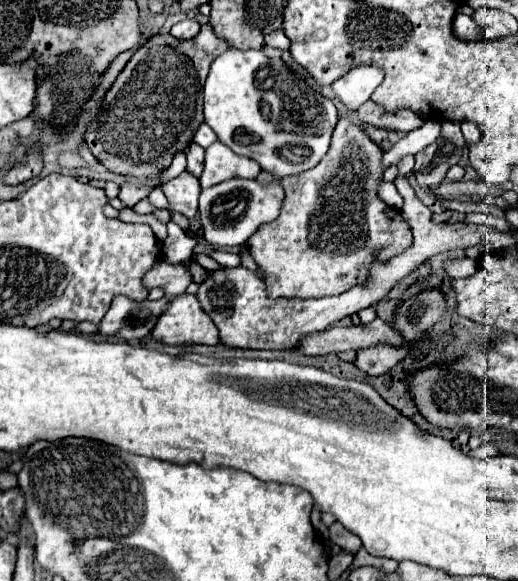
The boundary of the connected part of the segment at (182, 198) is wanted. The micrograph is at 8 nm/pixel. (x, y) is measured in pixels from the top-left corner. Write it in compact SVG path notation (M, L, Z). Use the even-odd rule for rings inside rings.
M183 172L177 178L161 184L161 190L165 192L167 200L169 200L169 208L167 210L155 210L155 216L159 220L167 222L169 210L179 212L187 218L193 218L197 214L197 200L201 194L201 186L199 186L199 180L195 176L191 176L189 172Z

